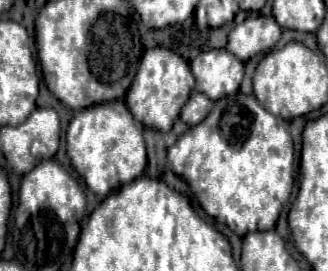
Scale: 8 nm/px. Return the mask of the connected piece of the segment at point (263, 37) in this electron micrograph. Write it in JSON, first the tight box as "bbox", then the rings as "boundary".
{"bbox":[226,17,280,61],"boundary":[[[248,17],[240,25],[236,25],[228,35],[226,49],[232,51],[240,61],[248,61],[260,51],[272,49],[280,39],[280,25],[274,17]]]}

